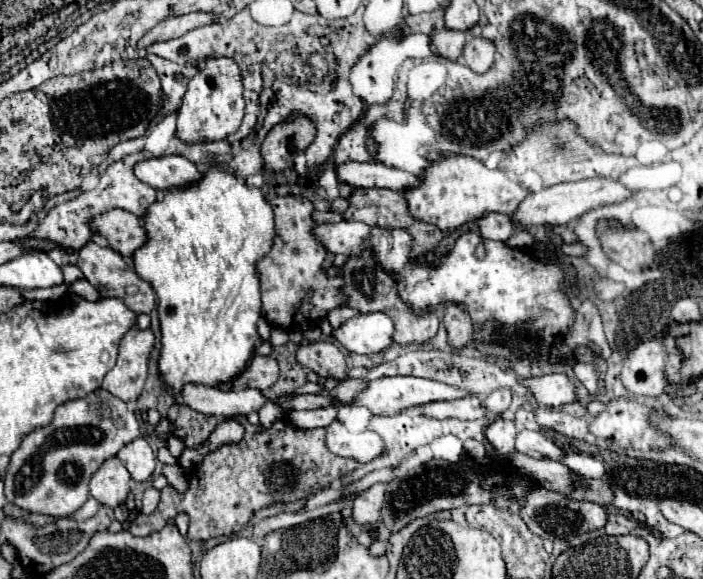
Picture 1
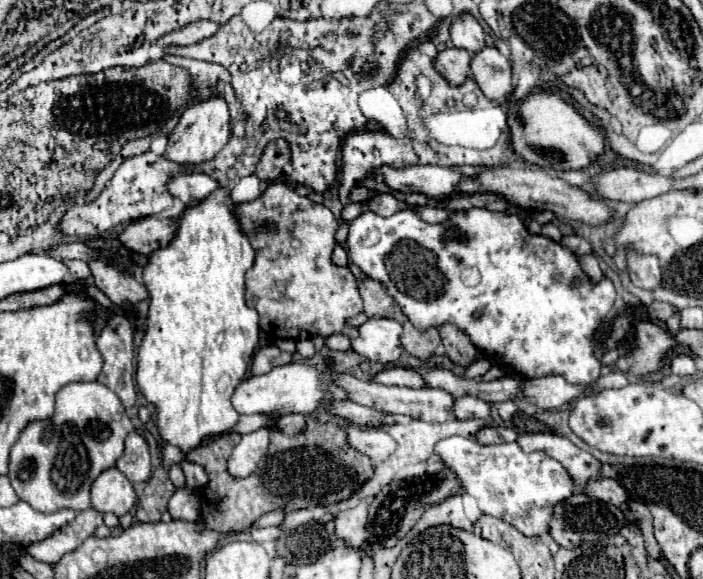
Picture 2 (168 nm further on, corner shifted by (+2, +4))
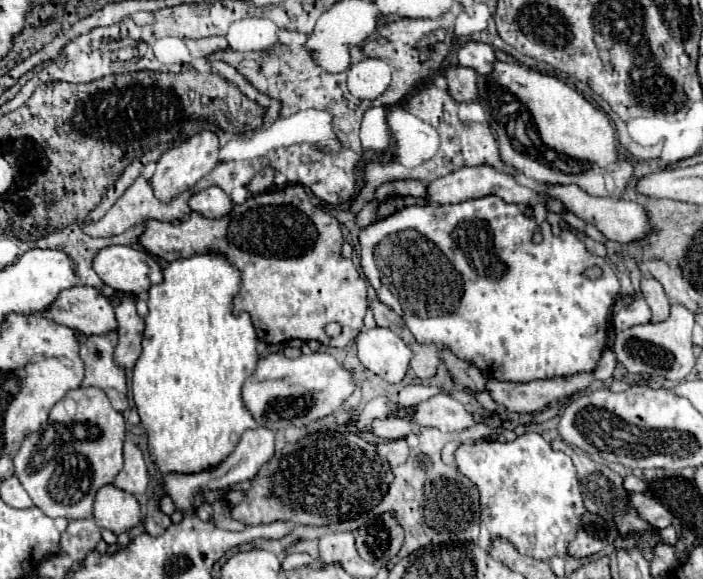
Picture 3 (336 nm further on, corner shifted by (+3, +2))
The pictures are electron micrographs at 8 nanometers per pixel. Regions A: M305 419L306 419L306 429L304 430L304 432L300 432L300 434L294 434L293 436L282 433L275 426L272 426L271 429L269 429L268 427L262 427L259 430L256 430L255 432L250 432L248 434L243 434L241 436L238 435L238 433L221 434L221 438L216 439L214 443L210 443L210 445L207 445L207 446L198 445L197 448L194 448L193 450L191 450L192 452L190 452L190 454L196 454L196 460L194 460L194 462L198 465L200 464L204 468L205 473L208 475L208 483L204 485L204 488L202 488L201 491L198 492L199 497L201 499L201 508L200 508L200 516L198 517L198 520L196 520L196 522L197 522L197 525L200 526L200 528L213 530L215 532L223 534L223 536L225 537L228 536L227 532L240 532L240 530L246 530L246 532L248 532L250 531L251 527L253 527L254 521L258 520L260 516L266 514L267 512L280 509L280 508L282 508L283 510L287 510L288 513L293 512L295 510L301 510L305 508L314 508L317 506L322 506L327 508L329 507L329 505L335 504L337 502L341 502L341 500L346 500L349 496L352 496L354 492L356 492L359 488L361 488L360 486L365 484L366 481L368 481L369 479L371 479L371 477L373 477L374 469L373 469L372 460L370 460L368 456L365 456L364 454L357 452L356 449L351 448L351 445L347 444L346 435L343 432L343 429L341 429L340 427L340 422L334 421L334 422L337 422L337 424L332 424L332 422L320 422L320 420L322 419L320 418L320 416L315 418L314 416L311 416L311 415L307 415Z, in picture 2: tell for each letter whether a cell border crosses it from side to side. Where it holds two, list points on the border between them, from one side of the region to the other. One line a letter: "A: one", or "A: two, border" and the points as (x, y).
A: two, border (271, 429), (266, 453), (245, 477), (236, 477), (226, 467), (227, 458), (240, 436)

